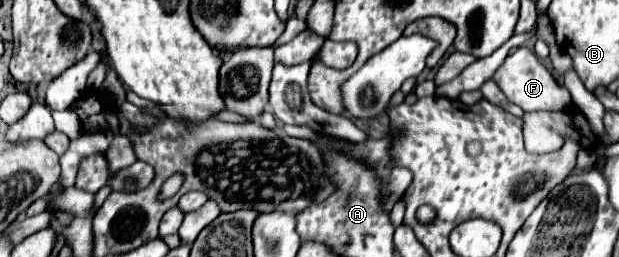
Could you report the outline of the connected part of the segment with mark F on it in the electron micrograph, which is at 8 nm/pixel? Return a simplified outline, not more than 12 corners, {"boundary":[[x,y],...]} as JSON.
{"boundary":[[520,46],[494,72],[524,112],[570,108],[570,92]]}

